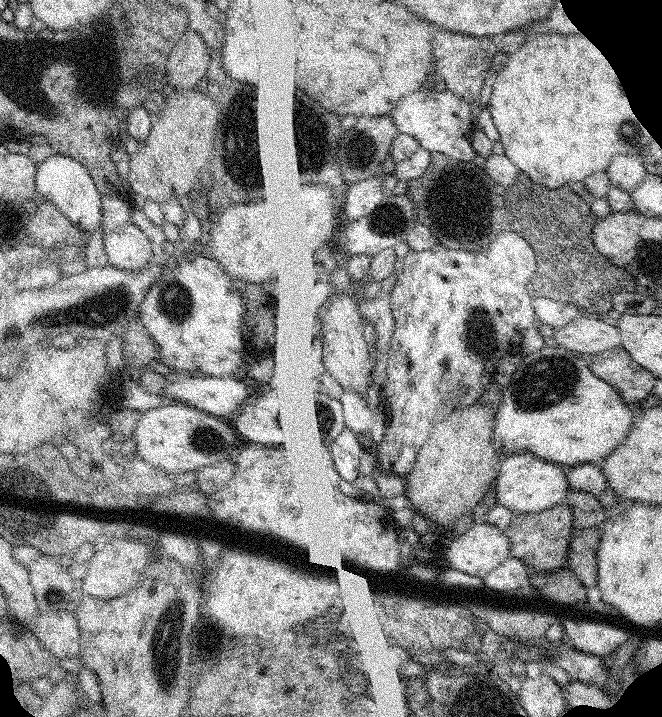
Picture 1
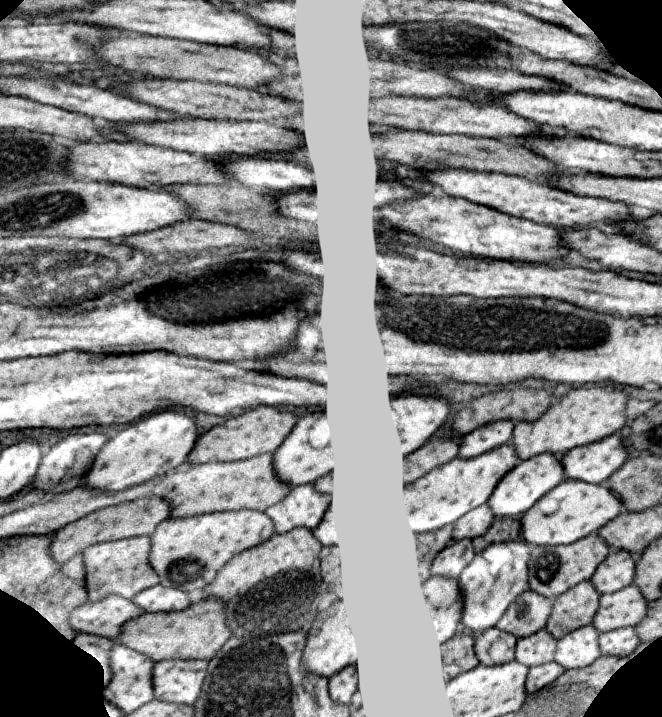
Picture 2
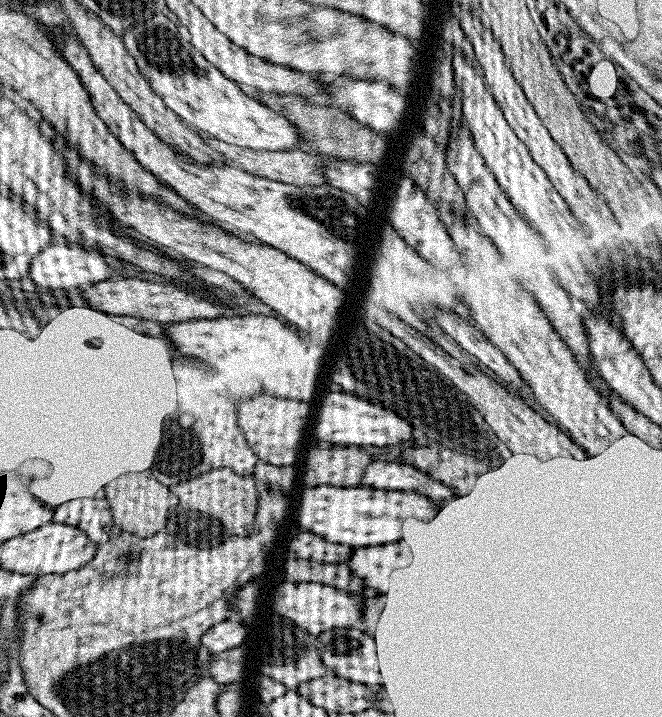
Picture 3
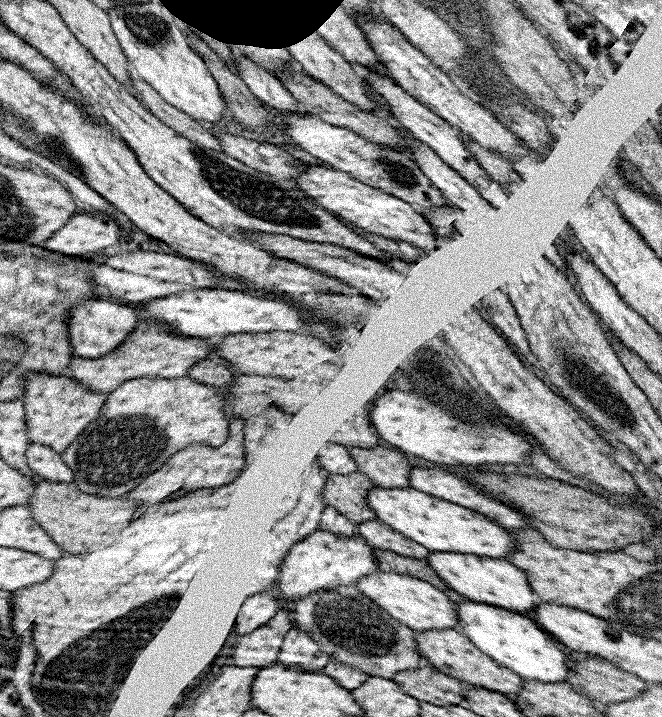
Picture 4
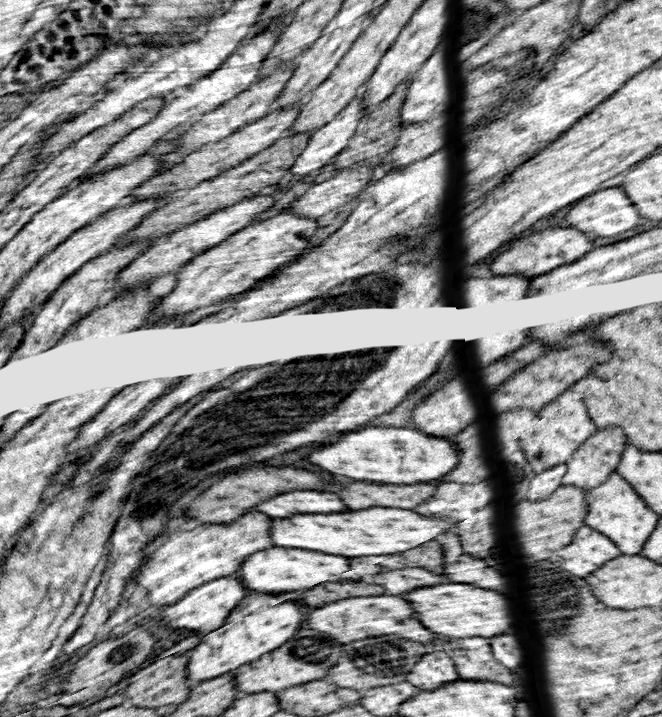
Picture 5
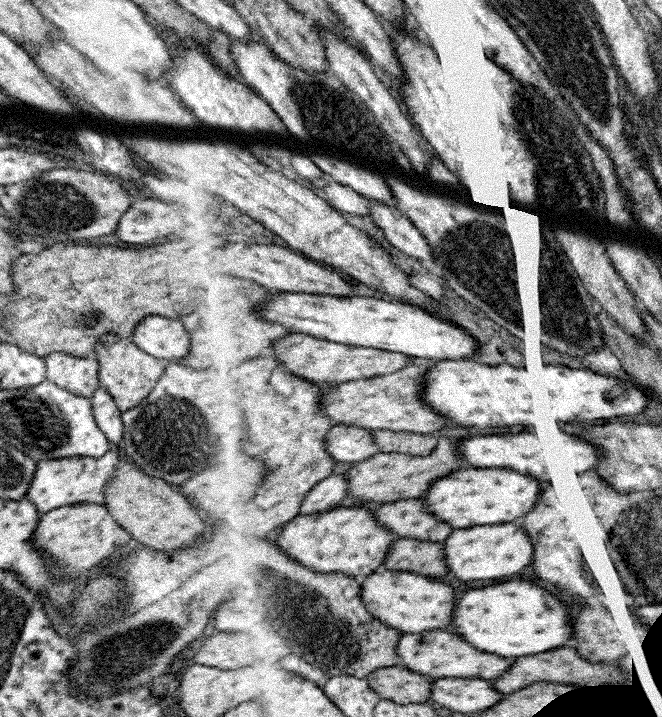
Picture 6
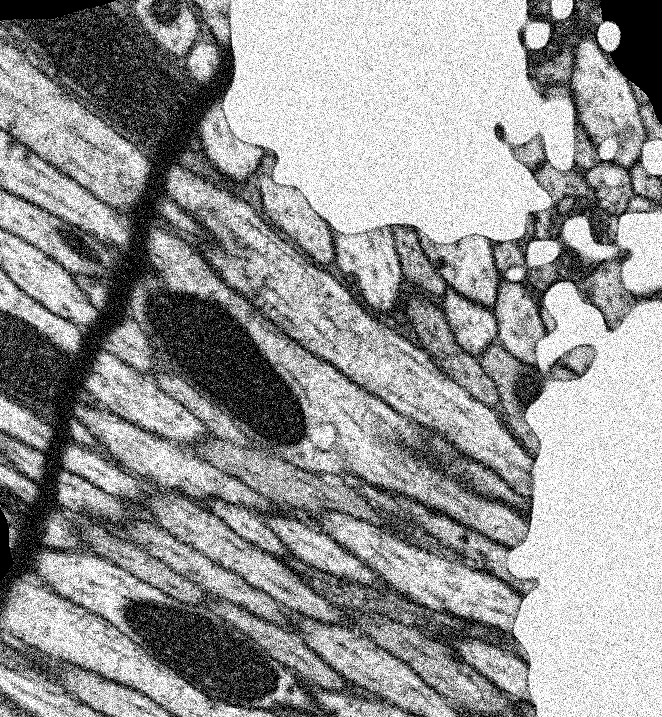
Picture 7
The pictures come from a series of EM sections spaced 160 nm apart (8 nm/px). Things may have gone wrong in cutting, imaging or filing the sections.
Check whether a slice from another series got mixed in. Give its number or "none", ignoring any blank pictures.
1

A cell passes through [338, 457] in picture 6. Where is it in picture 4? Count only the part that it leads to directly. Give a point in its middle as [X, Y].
[333, 458]

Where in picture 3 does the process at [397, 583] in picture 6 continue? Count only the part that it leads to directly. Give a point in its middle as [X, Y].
[314, 608]

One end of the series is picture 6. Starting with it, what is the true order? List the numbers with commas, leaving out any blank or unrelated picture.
6, 4, 3, 5, 2, 7

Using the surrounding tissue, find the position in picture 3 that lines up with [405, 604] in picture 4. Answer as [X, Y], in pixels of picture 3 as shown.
[337, 614]

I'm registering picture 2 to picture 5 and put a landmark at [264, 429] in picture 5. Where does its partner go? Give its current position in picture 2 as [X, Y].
[488, 344]

